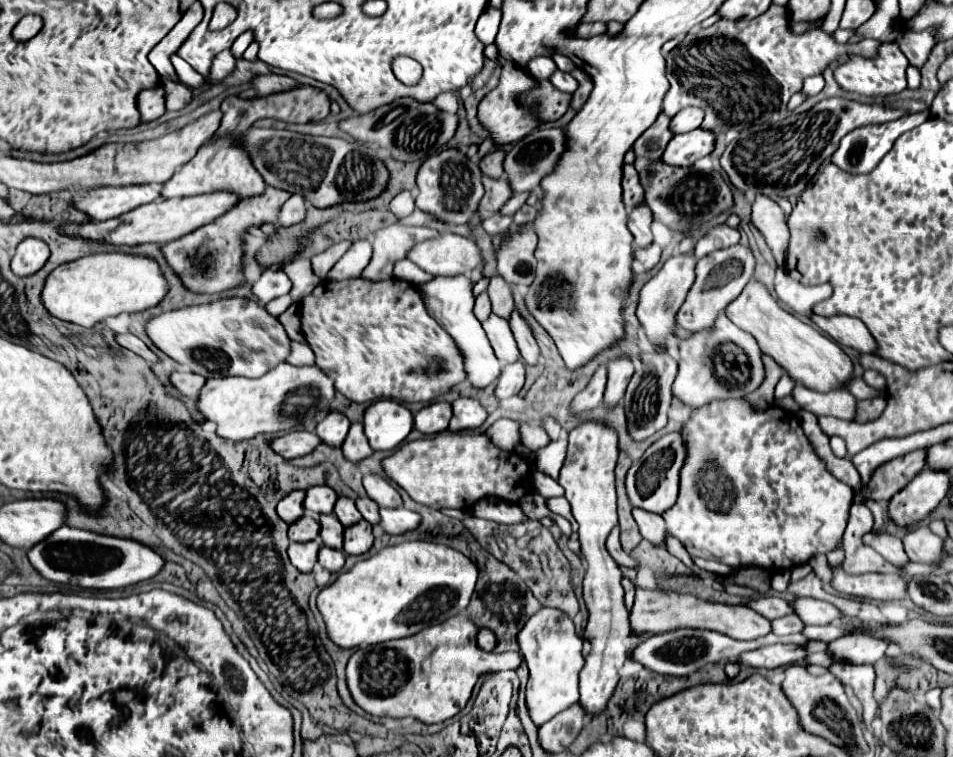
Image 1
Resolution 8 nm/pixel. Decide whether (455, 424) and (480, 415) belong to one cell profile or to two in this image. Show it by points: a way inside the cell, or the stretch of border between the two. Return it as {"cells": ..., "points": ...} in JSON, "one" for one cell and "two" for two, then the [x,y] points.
{"cells":"one","points":[[467,420]]}

